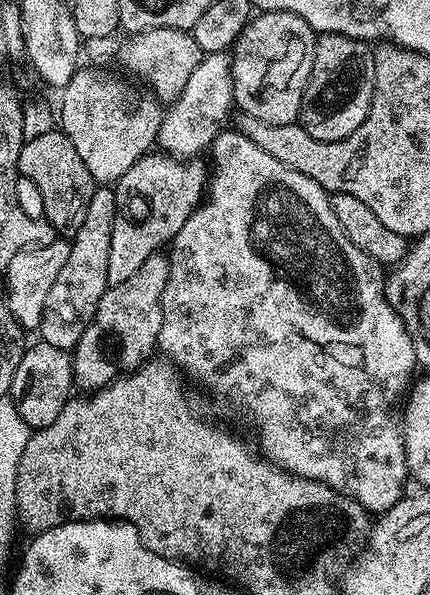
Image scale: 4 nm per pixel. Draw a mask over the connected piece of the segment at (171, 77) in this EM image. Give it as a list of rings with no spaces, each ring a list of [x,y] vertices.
[[[172,28],[136,32],[119,48],[119,60],[128,68],[126,71],[136,72],[131,73],[136,77],[144,76],[139,78],[146,81],[160,102],[170,102],[179,97],[189,74],[197,70],[200,59],[199,47],[190,31],[182,32]]]

